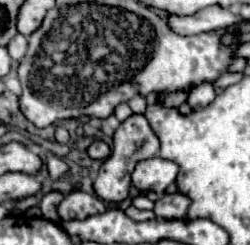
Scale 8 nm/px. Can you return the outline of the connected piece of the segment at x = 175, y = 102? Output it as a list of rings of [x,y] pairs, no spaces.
[[[178,90],[178,92],[174,92],[174,94],[164,94],[164,96],[160,96],[160,102],[162,102],[164,106],[178,108],[182,102],[186,102],[186,96],[188,96],[186,90]]]

